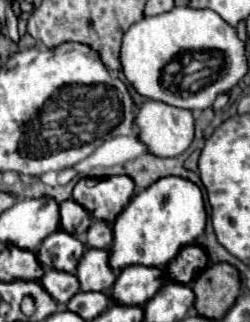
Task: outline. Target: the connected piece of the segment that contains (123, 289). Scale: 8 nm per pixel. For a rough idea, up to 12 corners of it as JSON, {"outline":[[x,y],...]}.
{"outline":[[126,267],[110,295],[144,305],[166,279],[162,267]]}

